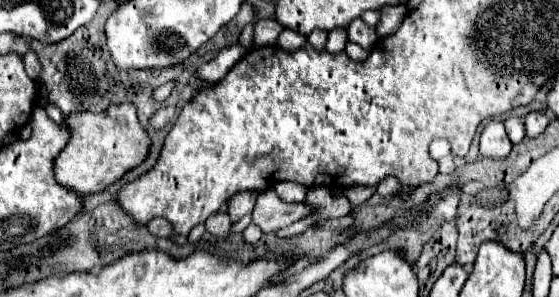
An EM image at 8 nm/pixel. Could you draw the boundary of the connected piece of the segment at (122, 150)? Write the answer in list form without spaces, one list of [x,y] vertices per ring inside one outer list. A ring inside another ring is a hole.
[[[133,104],[109,106],[101,114],[77,112],[65,118],[65,126],[69,130],[69,140],[55,158],[53,172],[55,178],[65,184],[65,188],[77,192],[79,196],[97,194],[111,186],[127,170],[141,164],[149,150],[149,136],[141,128]]]

